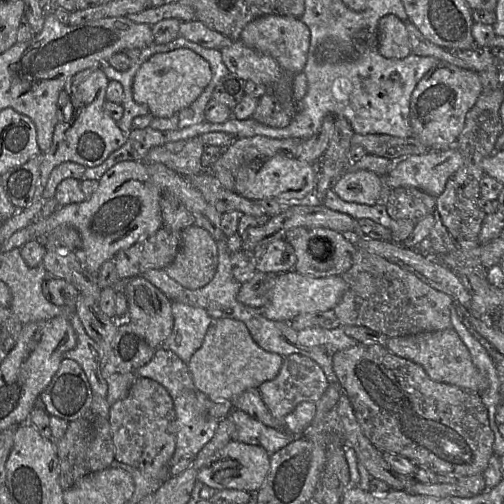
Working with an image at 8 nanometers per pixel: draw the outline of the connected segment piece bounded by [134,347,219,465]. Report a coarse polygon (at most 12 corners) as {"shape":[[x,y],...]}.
{"shape":[[158,347],[134,373],[164,386],[177,438],[170,464],[193,460],[219,422],[187,364]]}

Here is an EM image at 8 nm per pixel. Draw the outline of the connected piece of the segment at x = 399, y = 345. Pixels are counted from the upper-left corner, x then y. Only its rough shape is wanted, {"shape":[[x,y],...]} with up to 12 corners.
{"shape":[[453,327],[389,338],[434,381],[479,394],[486,377]]}

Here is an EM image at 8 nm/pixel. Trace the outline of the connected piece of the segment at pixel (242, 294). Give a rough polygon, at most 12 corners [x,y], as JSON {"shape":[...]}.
{"shape":[[256,270],[241,284],[237,300],[263,308],[276,274]]}

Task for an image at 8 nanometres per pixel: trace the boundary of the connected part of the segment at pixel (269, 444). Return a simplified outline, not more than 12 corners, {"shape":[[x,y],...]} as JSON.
{"shape":[[241,410],[228,419],[232,441],[260,446],[269,456],[297,438]]}

